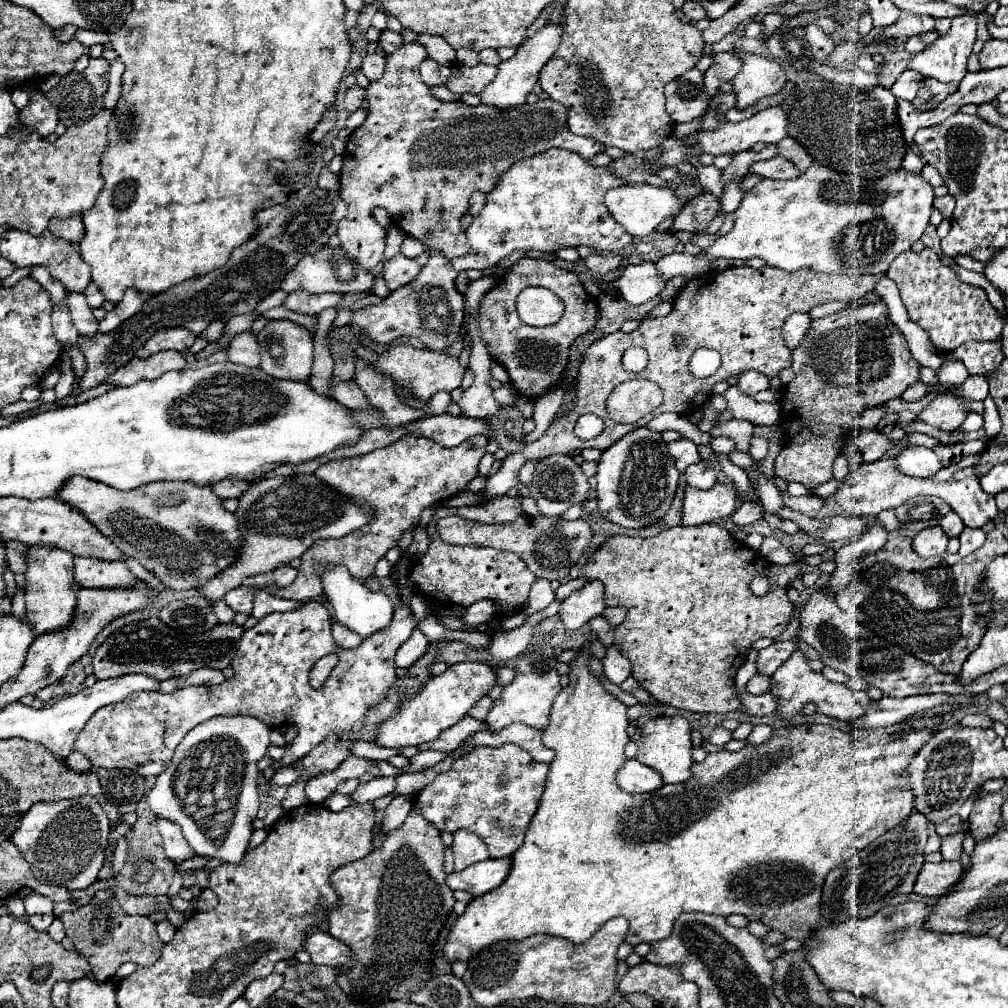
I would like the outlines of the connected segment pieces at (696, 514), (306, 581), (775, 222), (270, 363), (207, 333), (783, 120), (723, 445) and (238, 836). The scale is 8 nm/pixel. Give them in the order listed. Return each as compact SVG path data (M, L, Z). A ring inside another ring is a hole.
M716 483L708 491L686 487L682 525L702 525L724 519L736 511L736 491L730 485Z
M406 435L400 437L394 445L386 449L374 449L366 455L350 457L350 459L336 459L320 465L316 475L338 489L340 493L348 495L358 503L370 503L376 507L376 517L370 525L342 537L342 539L320 539L316 541L304 555L302 565L298 569L298 579L284 587L262 587L270 589L274 595L282 599L294 601L310 601L322 595L322 573L334 569L336 565L344 565L350 575L358 581L366 581L374 575L374 567L378 559L386 555L388 549L396 547L402 533L414 529L420 523L422 509L448 499L460 491L466 491L468 483L478 477L478 461L486 453L488 439L486 437L472 437L458 447L446 449L432 439L422 435Z
M812 163L810 169L796 179L762 179L758 185L744 193L744 199L734 213L734 229L728 235L716 239L700 255L672 253L658 259L656 267L666 279L672 279L676 275L696 279L710 271L710 263L714 259L758 257L764 259L770 267L778 267L784 271L814 269L818 273L842 273L850 277L878 275L886 273L888 265L922 237L932 215L932 201L934 187L922 177L922 173L902 173L902 167L898 167L878 181L862 181L850 173L838 173L834 169L826 169L820 163Z
M270 321L258 335L260 343L260 353L262 353L262 363L260 369L274 377L274 379L292 379L292 381L302 381L308 383L312 375L312 359L314 359L314 341L312 335L292 323L292 321Z
M213 321L210 325L200 334L208 343L218 340L225 328L225 322Z
M768 107L742 123L726 121L718 131L698 131L698 147L712 157L752 149L754 143L778 143L788 137L788 117L780 107Z
M714 437L714 439L710 441L710 449L712 449L714 453L728 455L728 453L734 451L734 441L728 439L728 437Z
M212 717L196 725L180 741L170 765L148 793L152 813L178 823L200 857L242 863L258 813L256 777L260 771L256 763L268 747L270 727L254 717Z

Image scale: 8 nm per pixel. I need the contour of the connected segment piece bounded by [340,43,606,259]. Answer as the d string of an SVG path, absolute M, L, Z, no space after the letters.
M420 43L400 47L388 57L382 81L374 81L366 89L370 111L366 121L348 137L344 151L344 167L340 173L340 197L350 211L358 213L370 213L374 207L384 207L392 219L401 219L397 225L406 235L424 243L426 251L434 249L440 251L444 257L454 259L470 253L470 245L466 233L460 227L460 219L468 213L470 195L474 191L490 193L498 183L500 175L506 173L512 163L542 153L550 147L568 149L582 155L584 159L592 159L598 153L604 153L606 145L590 137L574 135L566 125L566 109L562 107L562 103L552 99L544 99L532 105L526 103L504 111L486 105L470 107L462 101L444 103L436 99L430 93L430 87L420 79L418 65L426 57L428 53Z

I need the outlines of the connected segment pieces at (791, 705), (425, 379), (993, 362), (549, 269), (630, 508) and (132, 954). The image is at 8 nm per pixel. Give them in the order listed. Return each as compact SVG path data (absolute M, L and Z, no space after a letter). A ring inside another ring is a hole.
M800 649L782 665L782 669L778 669L772 675L772 689L770 689L770 693L778 699L778 713L784 719L800 713L802 707L806 703L810 703L810 701L816 703L820 713L824 713L828 717L834 717L838 721L858 721L862 717L862 711L864 711L862 705L854 699L854 693L846 685L832 683L826 677L822 677L822 673L812 671L810 665L808 665L808 659L802 655Z
M398 345L394 349L390 349L388 353L380 355L376 365L378 371L382 371L384 375L390 375L398 385L402 387L410 387L412 395L418 399L428 401L434 393L438 391L454 391L460 387L460 381L464 377L464 367L458 363L458 359L450 357L448 353L436 353L430 349L416 349L412 345Z
M970 341L948 353L948 359L962 361L970 375L988 375L1004 361L1002 341Z
M522 259L518 261L500 281L498 285L484 295L480 301L478 311L478 327L480 337L488 347L488 353L492 359L496 359L510 375L512 387L528 399L540 399L544 397L552 387L556 387L562 379L564 367L568 363L568 351L574 339L594 329L598 321L598 305L594 299L586 293L582 283L578 281L578 275L572 271L558 269L556 265L542 261L542 259ZM538 285L554 291L566 305L564 317L556 325L546 327L532 327L520 321L516 313L516 297L518 293L528 287Z
M638 427L608 447L598 461L598 509L608 521L622 527L648 527L662 519L670 509L678 477L680 473L674 459L668 455L668 443L662 441L662 433Z
M108 889L96 891L92 903L80 907L74 913L64 913L60 919L66 927L68 939L74 943L76 951L88 959L92 975L98 981L112 979L116 969L126 961L132 961L136 965L154 965L162 955L164 943L156 935L156 925L148 917L128 915Z

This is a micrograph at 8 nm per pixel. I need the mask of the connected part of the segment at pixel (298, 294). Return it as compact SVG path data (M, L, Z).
M294 291L290 293L290 297L286 299L286 307L292 311L300 311L300 313L310 313L310 315L318 315L322 309L326 307L336 307L338 303L342 303L346 295L342 293L322 293L322 295L314 295L308 291Z

